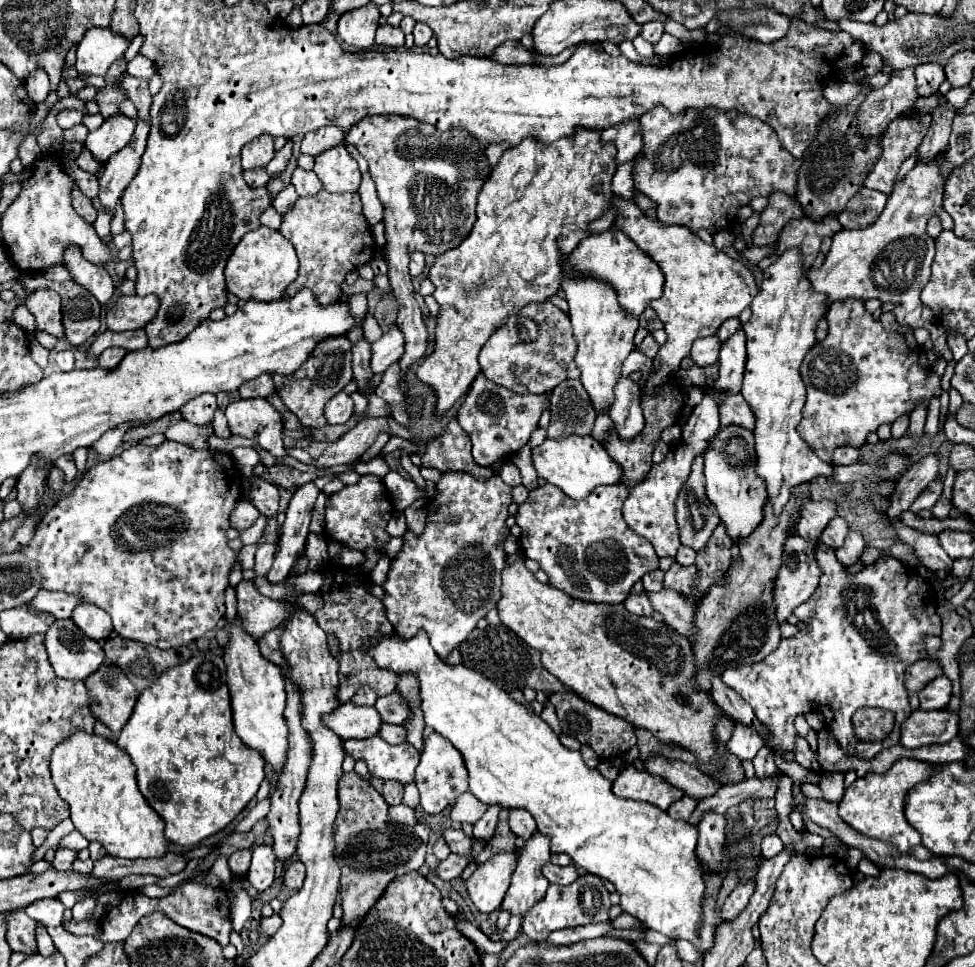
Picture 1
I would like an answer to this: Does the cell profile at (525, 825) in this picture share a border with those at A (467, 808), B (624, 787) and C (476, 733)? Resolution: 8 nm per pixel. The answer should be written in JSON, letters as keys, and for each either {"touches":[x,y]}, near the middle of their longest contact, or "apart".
{"A":"apart","B":"apart","C":{"touches":[528,812]}}

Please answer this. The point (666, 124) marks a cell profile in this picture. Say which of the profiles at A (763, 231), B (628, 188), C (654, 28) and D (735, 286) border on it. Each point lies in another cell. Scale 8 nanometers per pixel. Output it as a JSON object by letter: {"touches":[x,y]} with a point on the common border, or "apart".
{"A":{"touches":[783,193]},"B":{"touches":[632,176]},"C":"apart","D":{"touches":[675,224]}}

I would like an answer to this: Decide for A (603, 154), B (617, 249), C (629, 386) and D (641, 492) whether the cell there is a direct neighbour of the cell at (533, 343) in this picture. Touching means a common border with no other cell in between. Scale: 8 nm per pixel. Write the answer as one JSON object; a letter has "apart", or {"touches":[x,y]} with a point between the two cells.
{"A":{"touches":[502,325]},"B":"apart","C":"apart","D":"apart"}

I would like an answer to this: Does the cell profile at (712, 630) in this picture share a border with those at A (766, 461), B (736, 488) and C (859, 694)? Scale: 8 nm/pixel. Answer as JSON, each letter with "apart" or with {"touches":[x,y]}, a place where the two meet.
{"A":{"touches":[783,508]},"B":{"touches":[757,526]},"C":{"touches":[755,662]}}

